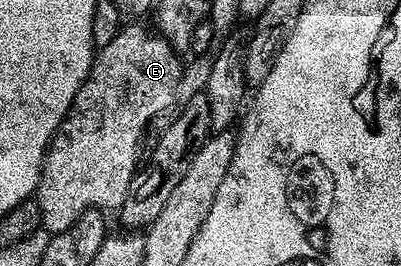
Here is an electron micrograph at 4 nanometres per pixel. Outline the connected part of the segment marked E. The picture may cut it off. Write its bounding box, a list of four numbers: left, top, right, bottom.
[34,24,184,235]

